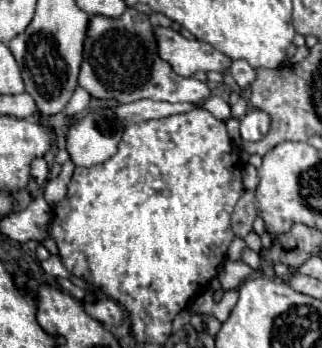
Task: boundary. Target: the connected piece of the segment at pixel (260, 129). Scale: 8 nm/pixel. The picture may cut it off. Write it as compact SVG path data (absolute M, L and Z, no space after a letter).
M249 111L243 119L241 119L241 137L243 141L259 141L261 137L265 137L265 133L269 131L269 115L265 111Z

